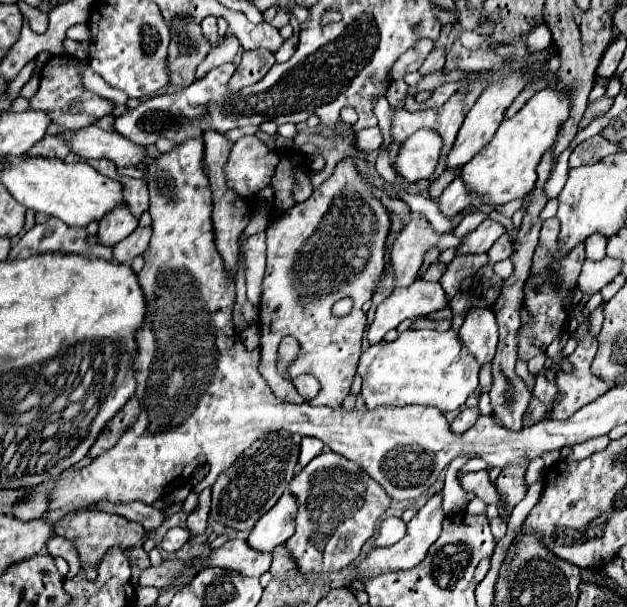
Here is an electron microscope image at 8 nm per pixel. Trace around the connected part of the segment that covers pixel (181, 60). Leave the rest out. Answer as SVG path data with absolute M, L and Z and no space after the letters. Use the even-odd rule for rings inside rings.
M178 16L170 26L172 40L168 48L168 74L170 86L186 88L194 82L198 64L210 52L210 44L204 38L200 24L194 24L190 16Z

